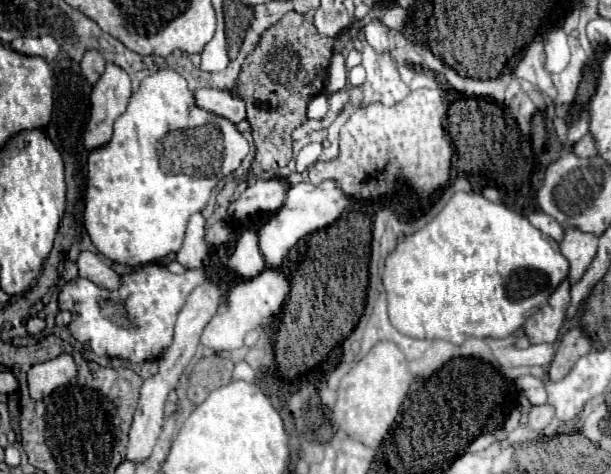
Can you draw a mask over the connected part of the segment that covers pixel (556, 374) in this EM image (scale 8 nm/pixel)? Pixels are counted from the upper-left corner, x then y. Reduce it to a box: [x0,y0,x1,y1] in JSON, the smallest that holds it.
[548,326,592,382]

